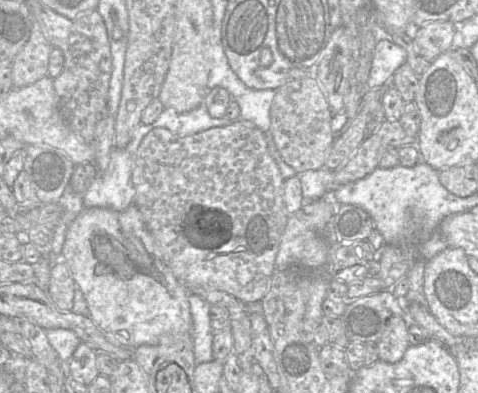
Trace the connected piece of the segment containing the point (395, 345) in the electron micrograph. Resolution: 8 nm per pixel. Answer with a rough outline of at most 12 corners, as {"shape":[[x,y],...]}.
{"shape":[[392,317],[377,342],[379,360],[399,362],[408,347],[409,319]]}

